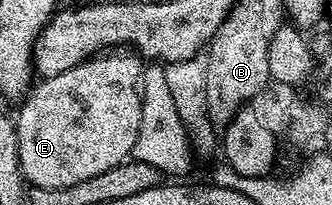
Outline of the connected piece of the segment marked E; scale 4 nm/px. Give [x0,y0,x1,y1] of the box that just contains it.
[16,51,143,187]

